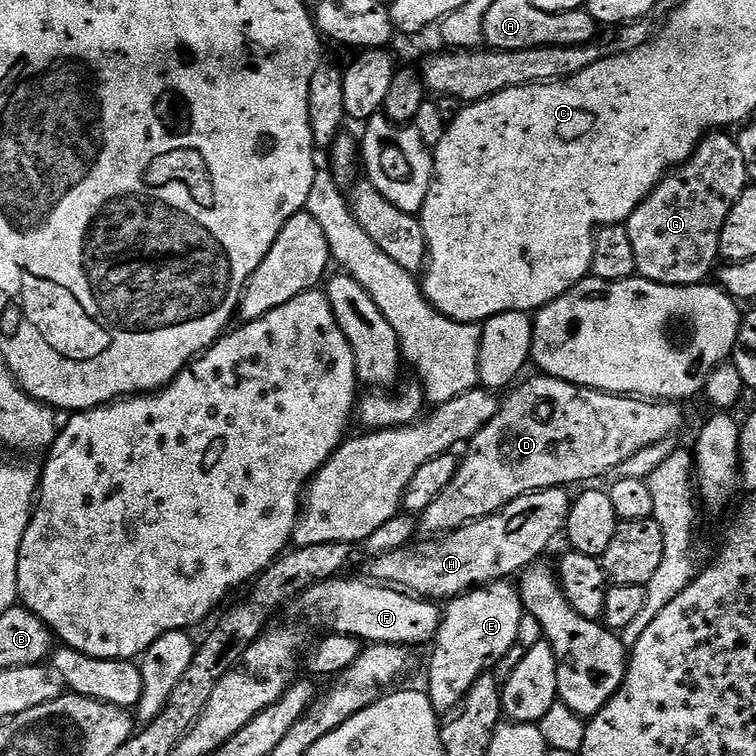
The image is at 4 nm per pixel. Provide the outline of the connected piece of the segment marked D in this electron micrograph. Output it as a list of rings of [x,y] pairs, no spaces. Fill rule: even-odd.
[[[536,374],[533,380],[526,380],[513,387],[507,393],[508,397],[503,397],[494,418],[490,418],[490,422],[478,430],[473,440],[467,441],[468,453],[464,460],[462,456],[457,463],[454,478],[450,478],[442,494],[438,494],[438,498],[434,498],[434,502],[430,502],[430,506],[419,517],[419,527],[423,531],[425,528],[429,537],[436,538],[474,520],[494,516],[510,502],[531,492],[541,492],[547,488],[567,489],[568,484],[584,484],[587,480],[596,480],[606,474],[608,476],[640,450],[662,442],[663,439],[675,437],[676,431],[684,424],[684,412],[680,409],[683,407],[676,402],[613,396],[611,392],[579,388],[577,384],[567,384],[543,374]]]

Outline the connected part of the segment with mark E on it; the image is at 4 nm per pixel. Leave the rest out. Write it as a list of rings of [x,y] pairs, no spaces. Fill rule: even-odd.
[[[512,582],[486,584],[479,588],[473,588],[470,592],[463,592],[462,595],[457,596],[454,600],[447,601],[446,607],[443,609],[440,618],[440,625],[436,631],[436,639],[430,648],[430,651],[432,651],[432,657],[428,660],[428,685],[426,685],[426,691],[430,698],[430,706],[434,706],[434,710],[437,714],[455,713],[456,709],[460,707],[461,702],[464,701],[466,694],[470,690],[470,686],[474,686],[474,682],[478,682],[480,676],[485,675],[485,673],[491,670],[492,667],[500,661],[502,654],[506,654],[506,650],[517,647],[516,639],[518,638],[518,622],[522,622],[524,615],[526,615],[524,611],[524,603],[520,601],[520,593],[517,585]]]

